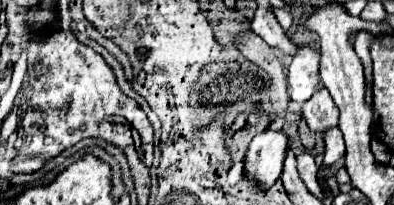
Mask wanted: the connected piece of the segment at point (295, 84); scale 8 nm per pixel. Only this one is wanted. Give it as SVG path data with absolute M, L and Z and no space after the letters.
M310 47L298 49L298 55L292 59L288 67L290 101L304 103L316 93L316 83L320 79L318 69L320 69L320 55L314 53Z

